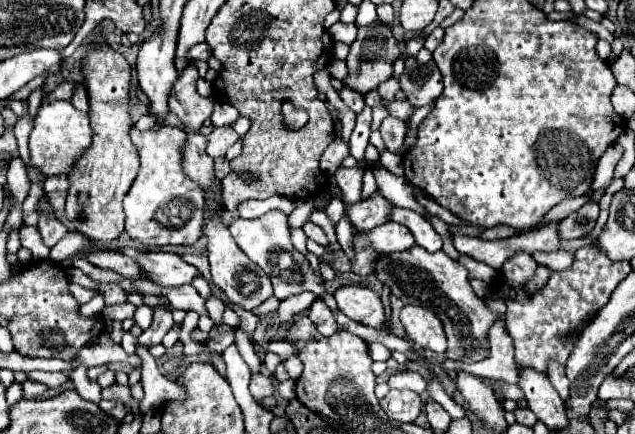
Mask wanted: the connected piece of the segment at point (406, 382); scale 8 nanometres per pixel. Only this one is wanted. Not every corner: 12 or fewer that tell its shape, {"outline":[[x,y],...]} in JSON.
{"outline":[[395,372],[391,388],[409,388],[425,392],[427,382],[417,372]]}

